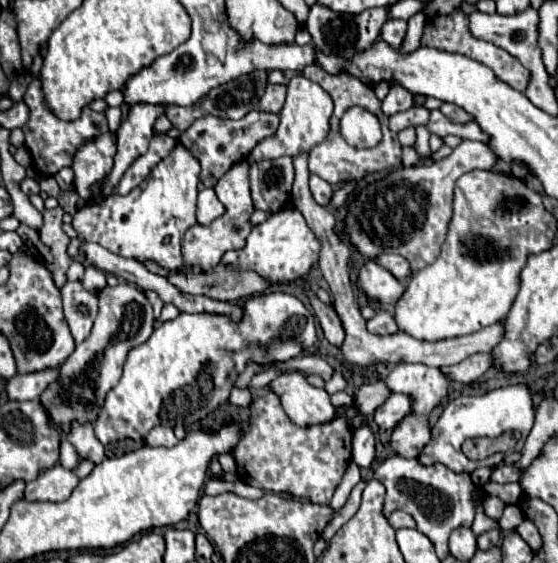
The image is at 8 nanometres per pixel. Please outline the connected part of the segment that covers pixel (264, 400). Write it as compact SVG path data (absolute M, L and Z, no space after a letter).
M267 391L251 403L251 425L233 457L241 481L263 491L291 493L293 497L327 505L351 461L351 437L353 429L345 417L335 417L321 425L295 425L285 415L279 395Z

